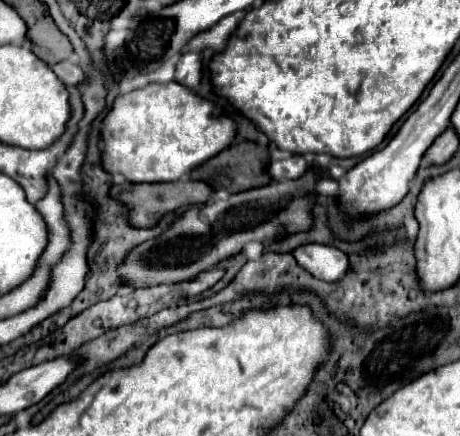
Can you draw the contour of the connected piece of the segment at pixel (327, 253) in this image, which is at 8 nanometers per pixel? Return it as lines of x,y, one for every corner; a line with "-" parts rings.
312,242
298,246
292,250
292,256
304,270
326,282
340,280
350,268
348,256
336,246
328,246
328,244

